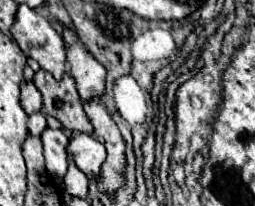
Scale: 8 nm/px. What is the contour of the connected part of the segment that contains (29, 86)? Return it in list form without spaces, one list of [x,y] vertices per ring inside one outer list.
[[[22,81],[20,89],[22,89],[22,107],[24,107],[24,111],[28,115],[40,111],[42,109],[42,97],[40,97],[40,91],[36,89],[36,85],[32,81]]]

